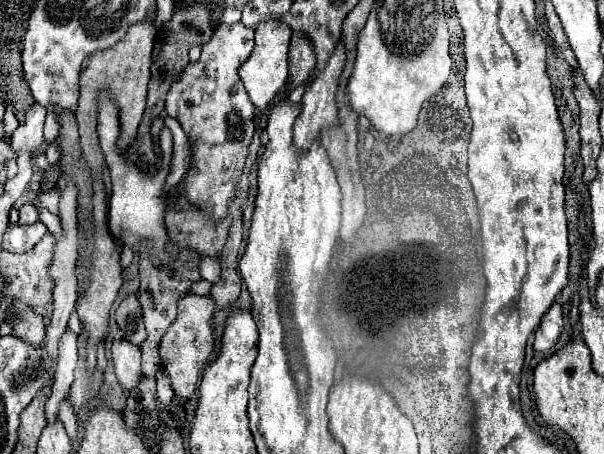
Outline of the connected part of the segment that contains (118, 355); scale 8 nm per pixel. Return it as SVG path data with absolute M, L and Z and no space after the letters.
M128 340L112 342L112 360L122 388L128 392L140 382L140 348Z

